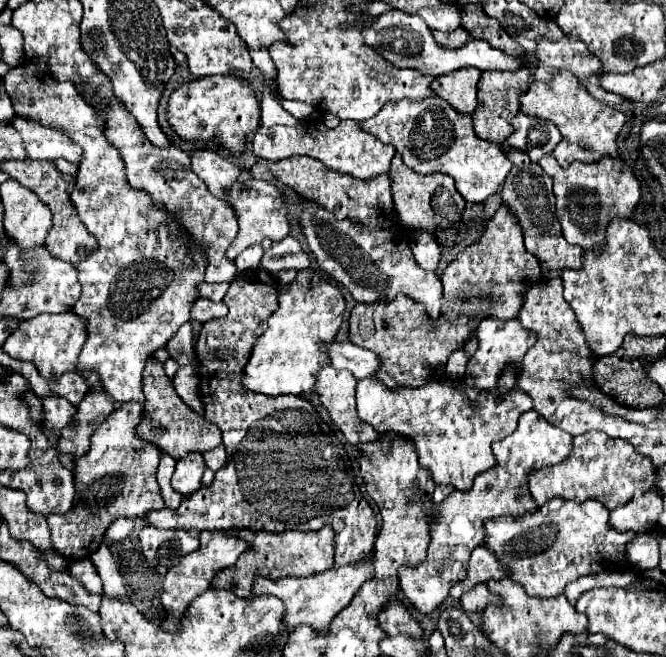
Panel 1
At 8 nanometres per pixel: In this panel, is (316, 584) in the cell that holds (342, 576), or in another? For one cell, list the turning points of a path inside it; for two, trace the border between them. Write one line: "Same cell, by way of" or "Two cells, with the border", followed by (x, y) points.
Same cell, by way of (329, 585)

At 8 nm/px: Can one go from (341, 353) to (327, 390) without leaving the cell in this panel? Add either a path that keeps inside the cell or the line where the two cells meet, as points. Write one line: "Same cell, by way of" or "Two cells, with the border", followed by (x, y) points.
Two cells, with the border (330, 364), (331, 367), (334, 367), (338, 370), (346, 369), (348, 372), (352, 373), (352, 376), (355, 376), (355, 379), (358, 380)

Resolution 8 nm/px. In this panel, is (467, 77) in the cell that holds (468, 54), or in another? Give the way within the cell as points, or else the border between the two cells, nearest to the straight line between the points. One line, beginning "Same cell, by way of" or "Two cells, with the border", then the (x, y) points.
Two cells, with the border (434, 78), (438, 77), (439, 75), (454, 73), (457, 69), (466, 67), (475, 67), (477, 69), (480, 69), (482, 72)

